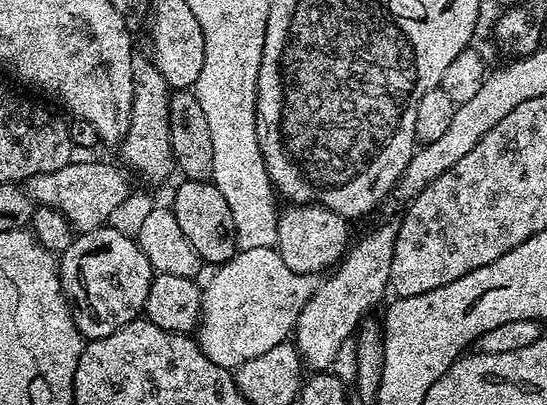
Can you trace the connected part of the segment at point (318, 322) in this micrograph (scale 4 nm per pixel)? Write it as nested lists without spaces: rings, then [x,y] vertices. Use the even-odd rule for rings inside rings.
[[[385,224],[374,232],[369,232],[361,241],[348,249],[347,255],[336,265],[313,292],[312,298],[303,306],[297,319],[295,343],[297,353],[313,370],[329,370],[340,346],[351,339],[361,321],[390,291],[391,258],[395,254],[397,224]]]

